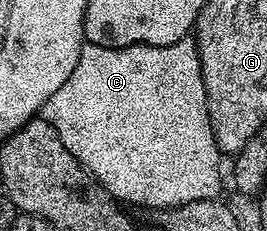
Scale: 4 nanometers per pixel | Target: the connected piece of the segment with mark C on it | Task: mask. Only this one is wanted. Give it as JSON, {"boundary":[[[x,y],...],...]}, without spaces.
{"boundary":[[[186,37],[175,41],[171,45],[163,45],[162,47],[147,45],[146,43],[136,43],[130,47],[104,47],[103,45],[86,42],[85,46],[81,48],[79,61],[75,65],[75,70],[71,72],[71,77],[67,77],[67,81],[63,81],[63,86],[56,93],[51,93],[48,101],[41,106],[39,115],[40,118],[49,122],[51,129],[55,129],[55,133],[59,133],[59,141],[63,141],[63,145],[67,145],[69,152],[101,182],[103,189],[107,189],[107,193],[122,205],[134,203],[137,207],[168,209],[182,207],[193,201],[216,199],[222,194],[220,191],[223,152],[215,141],[215,133],[211,125],[196,38]]]}

